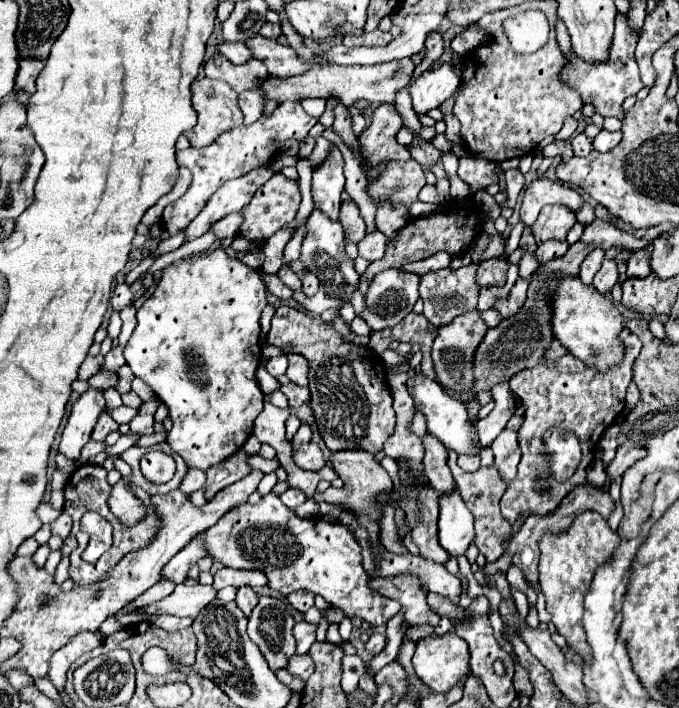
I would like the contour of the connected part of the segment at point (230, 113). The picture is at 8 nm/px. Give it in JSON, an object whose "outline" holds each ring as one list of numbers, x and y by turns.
{"outline":[[208,78,194,80,192,106,198,112,198,124,184,134,194,148,204,148,204,146,212,144,222,132,228,132,230,128,236,128,242,124,242,110,238,106,238,94,222,80,208,80]]}

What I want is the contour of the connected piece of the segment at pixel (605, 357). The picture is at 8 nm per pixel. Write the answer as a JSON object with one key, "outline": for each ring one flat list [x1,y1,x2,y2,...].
{"outline":[[566,278,560,282,552,296,552,328,560,344,584,364,596,368,598,372,608,372,614,366,620,366,626,354,620,332,624,330,622,314,618,308,592,286,582,284,578,278]]}

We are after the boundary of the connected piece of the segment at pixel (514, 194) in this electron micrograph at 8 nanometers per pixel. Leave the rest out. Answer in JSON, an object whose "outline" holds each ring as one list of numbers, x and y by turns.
{"outline":[[510,169,506,172,506,184,508,184,506,190,508,190,508,198,510,198,508,206,512,206,516,202,516,198,518,198,518,194,520,194,520,190,526,184,526,178,519,169]]}

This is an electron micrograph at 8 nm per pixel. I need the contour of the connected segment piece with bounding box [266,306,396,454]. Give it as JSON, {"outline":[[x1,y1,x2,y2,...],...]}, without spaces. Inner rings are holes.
{"outline":[[290,306,276,308,276,314,272,318,272,326,270,326,266,342,272,346,278,346,284,354,290,354,290,352,302,354,308,360,308,364,310,364,308,378,310,378,310,392,312,392,310,408,314,414,316,428,332,452,366,450,366,452,376,454,382,450,384,440,388,436,392,436,392,432,394,432,396,416,392,410,390,388,386,382,386,364,380,358,380,354,376,354,368,346,356,346,356,344,344,342,340,338,340,334,336,334,330,328,330,324,324,322,322,318,308,316,304,310,290,308]]}

